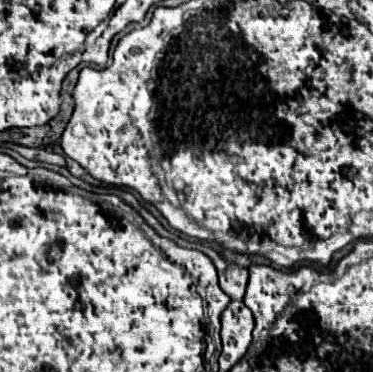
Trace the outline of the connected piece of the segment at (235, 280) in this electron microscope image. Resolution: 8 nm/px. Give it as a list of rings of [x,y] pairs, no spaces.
[[[208,247],[208,257],[212,259],[212,263],[218,269],[218,279],[220,279],[220,287],[224,293],[228,293],[232,299],[242,299],[244,291],[246,291],[246,283],[248,283],[248,269],[246,267],[238,267],[234,263],[228,263],[220,253],[216,253],[214,249]]]

